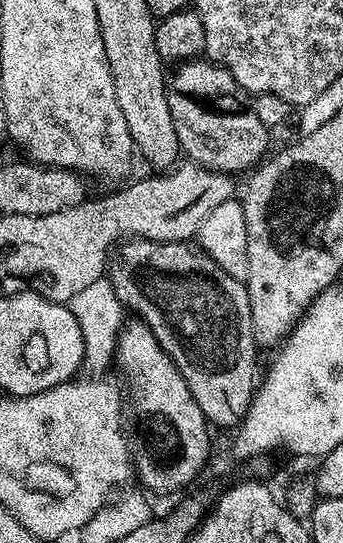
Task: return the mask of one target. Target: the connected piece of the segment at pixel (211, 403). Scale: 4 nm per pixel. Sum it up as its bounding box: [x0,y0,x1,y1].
[109,239,257,430]

